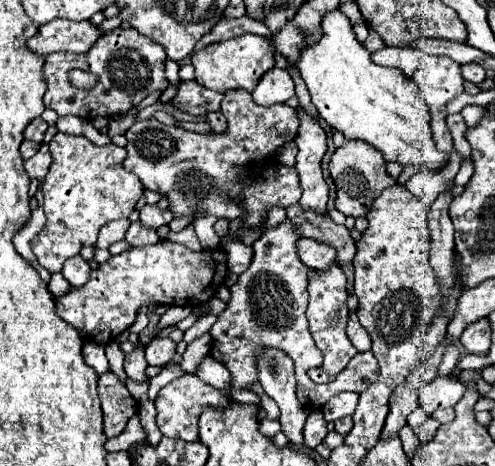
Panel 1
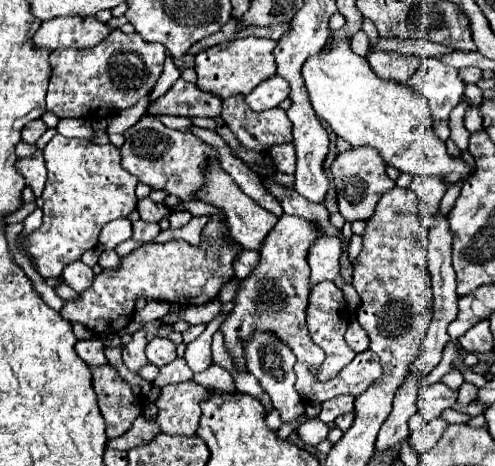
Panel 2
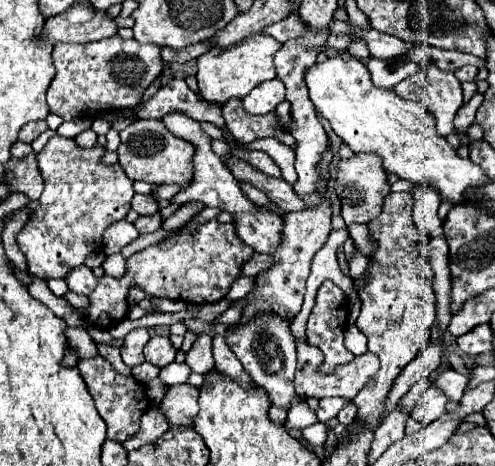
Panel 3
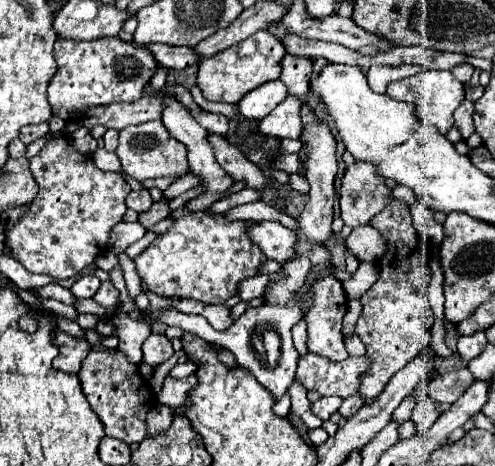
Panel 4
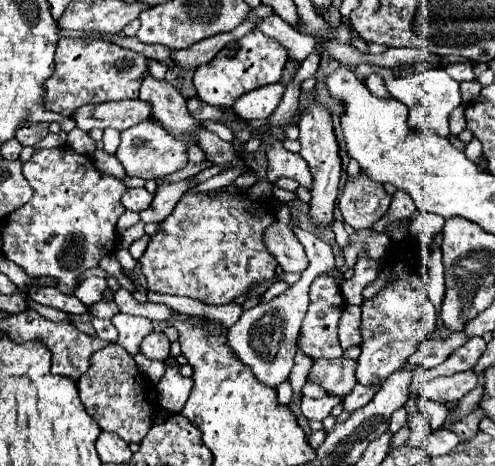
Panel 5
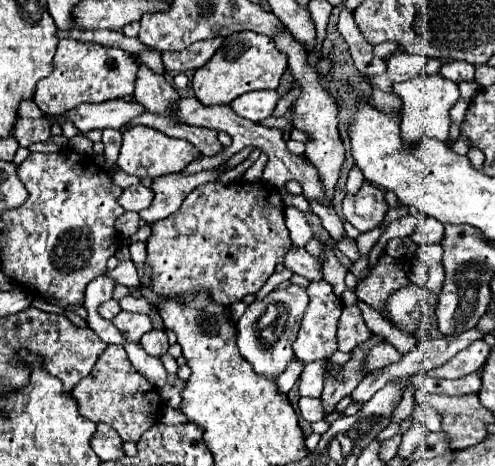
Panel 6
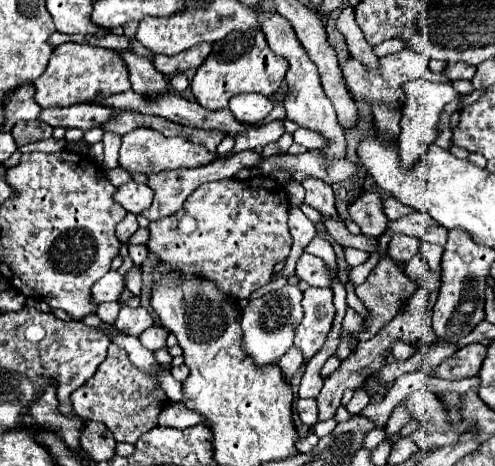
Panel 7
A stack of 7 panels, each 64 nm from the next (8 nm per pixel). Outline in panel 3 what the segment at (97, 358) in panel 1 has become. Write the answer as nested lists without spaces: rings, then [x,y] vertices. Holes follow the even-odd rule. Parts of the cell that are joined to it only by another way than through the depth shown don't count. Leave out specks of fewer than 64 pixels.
[[[68,328],[66,336],[70,340],[70,346],[76,350],[76,354],[80,358],[96,358],[98,356],[98,348],[96,342],[88,336],[86,328]]]

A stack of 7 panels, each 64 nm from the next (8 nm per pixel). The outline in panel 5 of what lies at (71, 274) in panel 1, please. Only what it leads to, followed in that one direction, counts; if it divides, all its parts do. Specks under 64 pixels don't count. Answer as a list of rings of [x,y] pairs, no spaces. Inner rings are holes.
[[[86,278],[76,286],[76,296],[86,304],[92,306],[94,302],[100,302],[100,296],[104,292],[104,288],[108,288],[104,278]]]

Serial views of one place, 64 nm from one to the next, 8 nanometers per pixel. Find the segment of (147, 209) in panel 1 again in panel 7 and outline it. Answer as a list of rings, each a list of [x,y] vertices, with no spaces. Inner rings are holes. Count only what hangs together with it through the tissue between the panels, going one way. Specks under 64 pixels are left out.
[[[138,182],[122,184],[114,196],[114,200],[132,214],[142,214],[142,210],[150,208],[152,198],[154,198],[152,188],[148,184],[138,184]]]

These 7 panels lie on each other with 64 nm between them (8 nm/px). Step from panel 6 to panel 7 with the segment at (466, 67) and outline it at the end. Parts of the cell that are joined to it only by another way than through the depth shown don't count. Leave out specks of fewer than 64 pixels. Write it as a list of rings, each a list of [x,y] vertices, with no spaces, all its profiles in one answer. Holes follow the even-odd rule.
[[[448,62],[442,74],[444,74],[450,82],[454,82],[454,80],[472,80],[472,78],[474,78],[474,72],[476,72],[476,66],[460,64],[460,62]]]

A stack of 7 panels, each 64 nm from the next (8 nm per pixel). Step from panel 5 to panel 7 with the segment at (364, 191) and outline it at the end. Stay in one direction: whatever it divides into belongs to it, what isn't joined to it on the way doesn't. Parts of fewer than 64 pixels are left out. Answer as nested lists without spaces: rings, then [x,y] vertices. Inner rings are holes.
[[[364,192],[356,202],[348,206],[348,214],[360,226],[364,236],[378,238],[388,224],[378,192]]]

